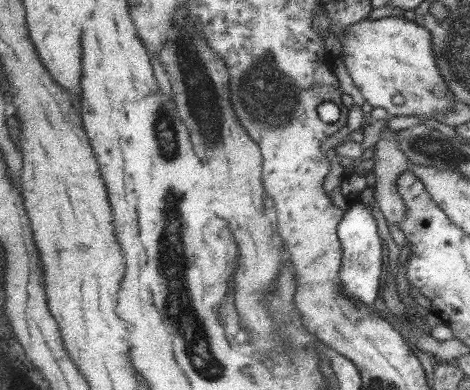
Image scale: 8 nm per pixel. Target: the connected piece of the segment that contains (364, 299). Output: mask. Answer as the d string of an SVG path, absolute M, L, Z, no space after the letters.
M359 198L348 199L347 209L336 227L337 238L343 246L343 257L340 264L341 292L348 300L362 304L362 306L374 309L373 300L377 298L379 288L379 274L381 274L381 240L377 236L377 226L369 210L361 204L357 204Z

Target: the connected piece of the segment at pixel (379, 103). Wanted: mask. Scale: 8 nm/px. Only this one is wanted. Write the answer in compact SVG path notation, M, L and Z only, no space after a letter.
M403 16L363 19L345 27L339 37L339 57L345 66L342 70L347 71L365 103L372 108L382 107L389 117L418 118L435 118L436 113L450 110L454 96L437 70L431 34L424 27Z

